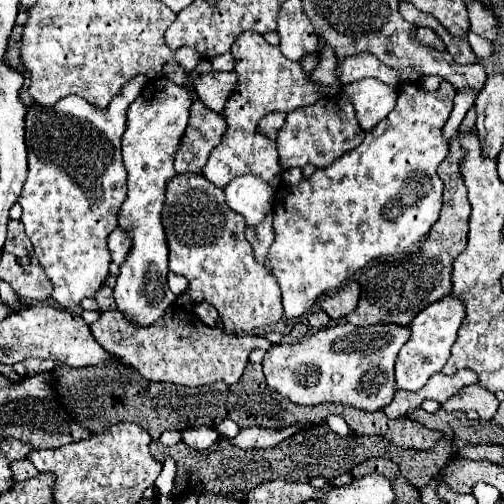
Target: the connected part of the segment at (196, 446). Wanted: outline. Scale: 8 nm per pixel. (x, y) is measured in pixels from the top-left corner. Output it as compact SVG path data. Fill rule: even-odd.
M195 426L183 432L183 442L193 450L207 450L217 438L219 438L219 432L209 426Z

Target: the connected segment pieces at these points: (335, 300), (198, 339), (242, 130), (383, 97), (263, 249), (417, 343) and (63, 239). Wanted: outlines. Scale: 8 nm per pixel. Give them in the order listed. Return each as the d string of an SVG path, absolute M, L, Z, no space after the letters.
M357 282L345 286L343 290L339 290L333 296L327 296L321 302L321 308L329 314L329 318L337 320L337 318L345 318L347 314L351 314L357 308L359 302L359 294L361 294L361 286Z
M171 304L171 308L149 326L137 326L121 310L111 310L101 312L101 318L89 328L107 352L117 356L123 364L133 366L147 380L181 386L203 386L215 382L235 384L245 372L249 352L253 348L271 348L271 342L265 336L225 334L219 326L211 328L203 324L191 310L179 304Z
M243 32L231 46L231 54L237 60L235 72L239 74L239 84L225 106L223 116L227 120L227 132L223 136L223 142L213 148L205 164L205 178L215 186L225 188L235 176L255 174L273 190L277 190L281 184L281 180L277 178L277 172L281 172L277 148L273 140L267 140L257 132L257 122L270 112L289 113L297 108L309 106L327 94L337 94L339 88L311 82L303 74L299 62L287 60L277 46L267 44L257 32Z
M361 78L355 84L349 84L345 94L353 102L363 130L371 130L395 108L397 102L397 88L379 82L377 78Z
M269 212L263 218L263 222L259 222L257 226L247 226L245 234L247 234L247 240L251 242L251 246L255 250L255 258L259 262L263 262L265 256L267 256L267 250L269 250L271 242L275 240L275 232L273 232L273 212Z
M443 298L435 304L431 304L431 308L421 310L413 322L411 322L411 338L405 342L405 346L399 350L397 362L395 362L395 382L399 390L409 390L409 392L417 392L421 390L427 380L441 372L441 368L445 366L447 358L449 358L449 350L455 342L457 330L463 322L463 302L455 300L455 298Z
M135 76L121 88L121 92L103 110L91 106L81 96L61 98L59 104L39 106L33 104L25 116L25 140L29 150L29 176L19 196L23 206L21 222L33 244L33 250L45 274L53 282L53 300L61 308L79 306L83 298L95 298L105 276L109 274L111 254L107 250L107 236L117 226L117 212L127 196L127 172L121 160L121 136L125 132L125 112L129 104L141 94L147 84L145 76Z

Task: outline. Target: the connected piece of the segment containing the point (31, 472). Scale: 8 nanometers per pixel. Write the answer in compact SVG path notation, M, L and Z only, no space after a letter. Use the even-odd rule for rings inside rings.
M13 460L11 462L11 472L13 472L13 480L15 482L25 482L29 478L35 478L39 472L35 470L35 466L29 460Z

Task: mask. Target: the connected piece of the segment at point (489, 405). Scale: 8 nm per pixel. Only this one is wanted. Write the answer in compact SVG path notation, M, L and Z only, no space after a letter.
M479 384L463 388L459 394L451 396L445 404L445 410L460 410L469 412L474 410L479 414L480 420L490 420L493 418L493 412L497 408L497 398L493 392L481 388Z

